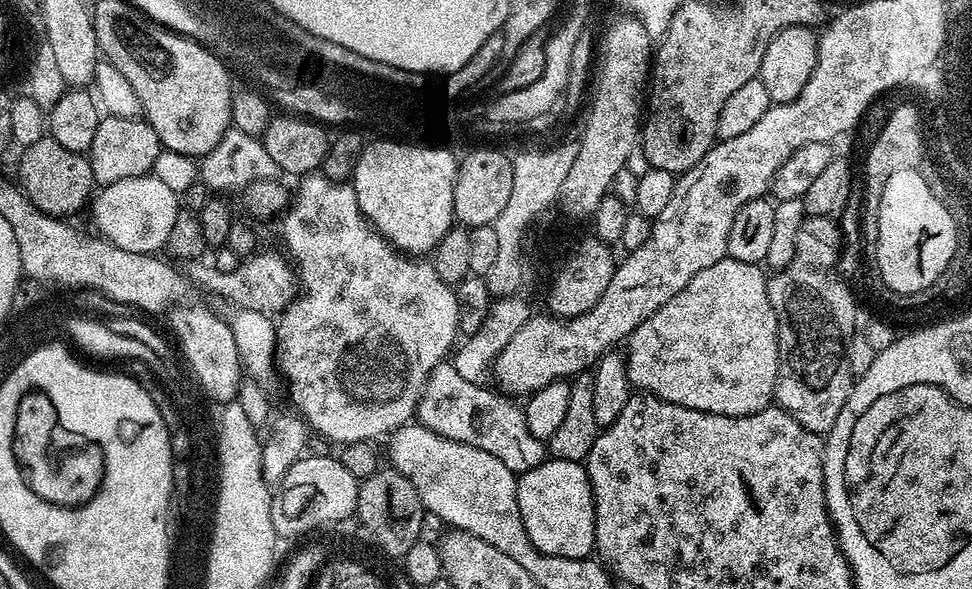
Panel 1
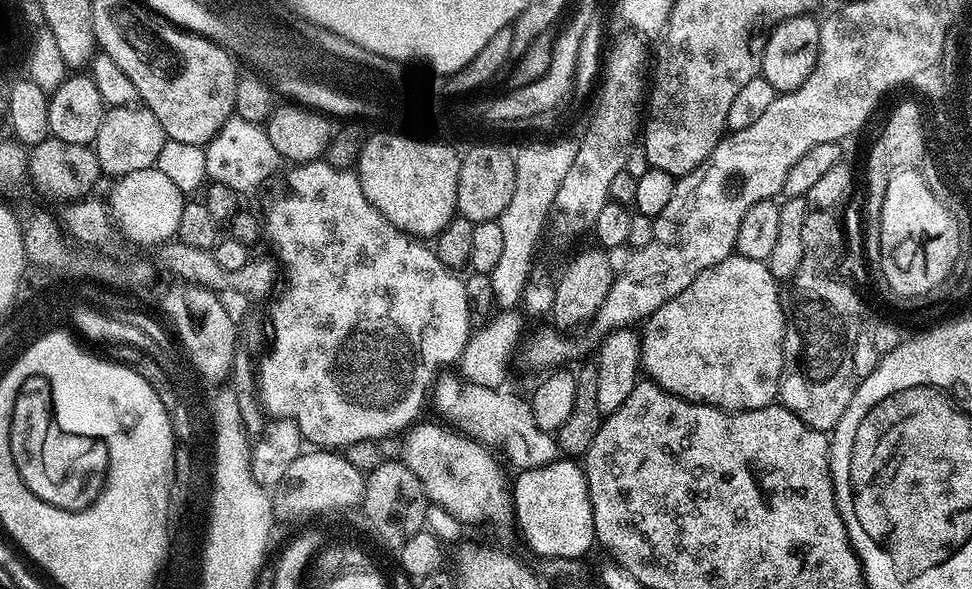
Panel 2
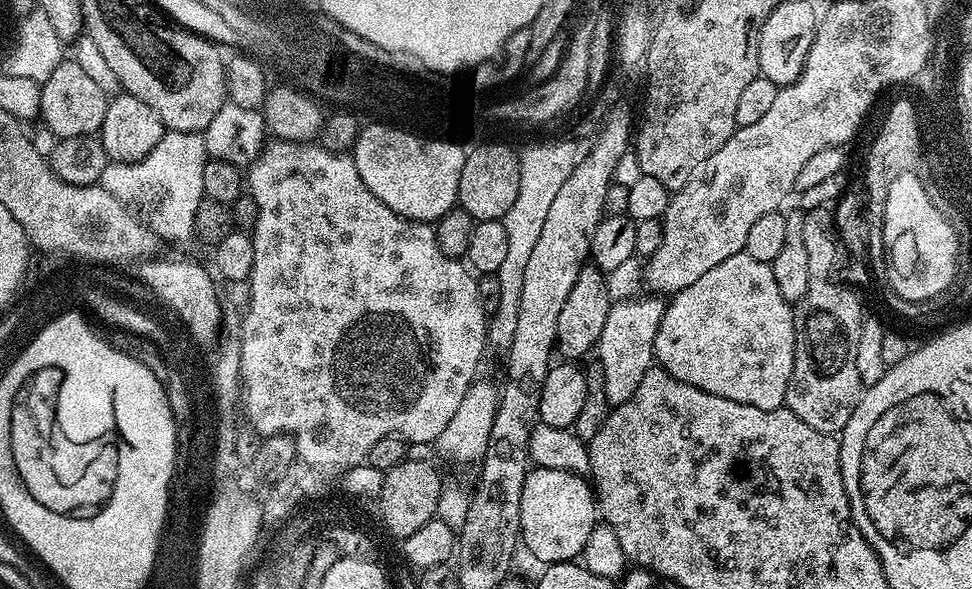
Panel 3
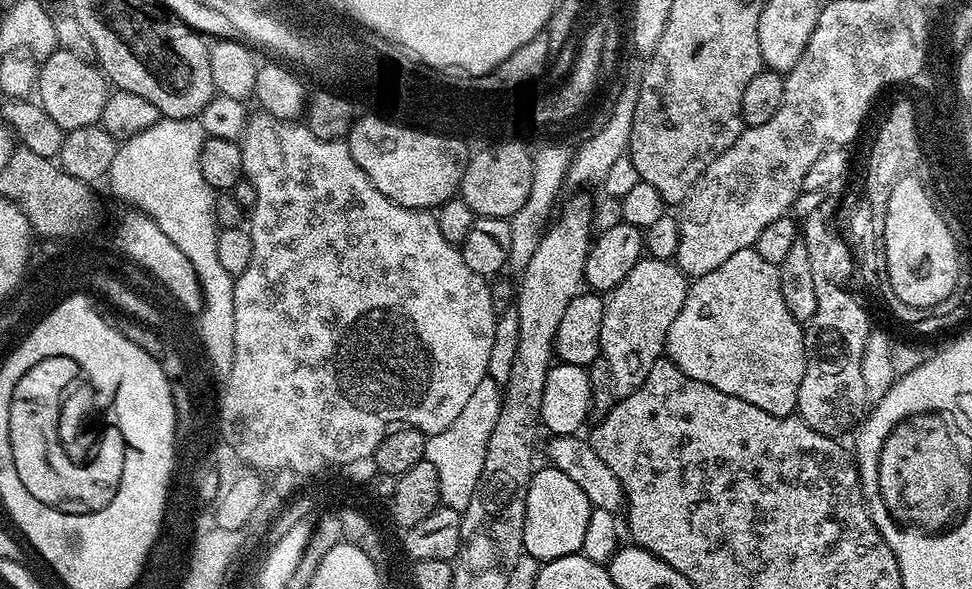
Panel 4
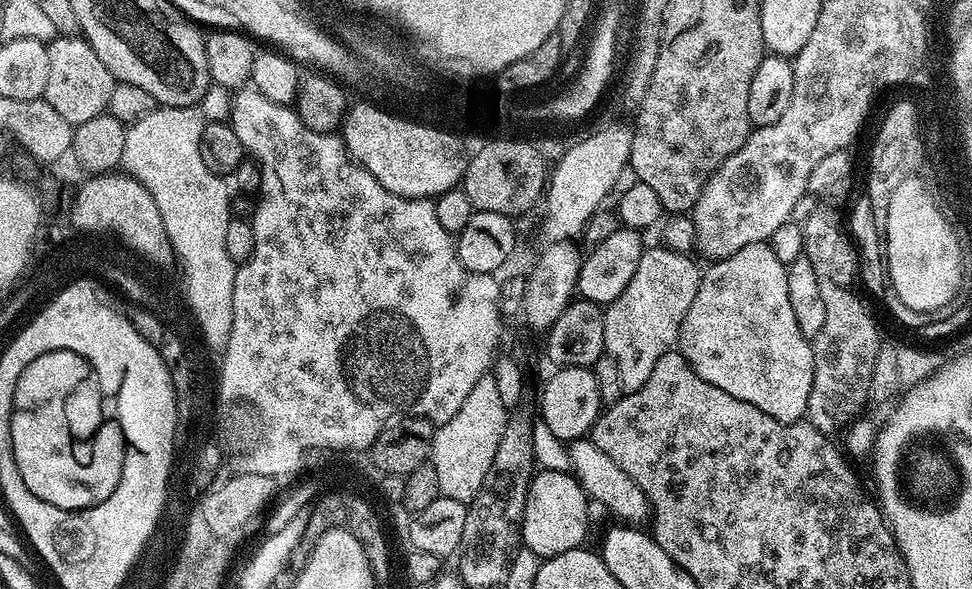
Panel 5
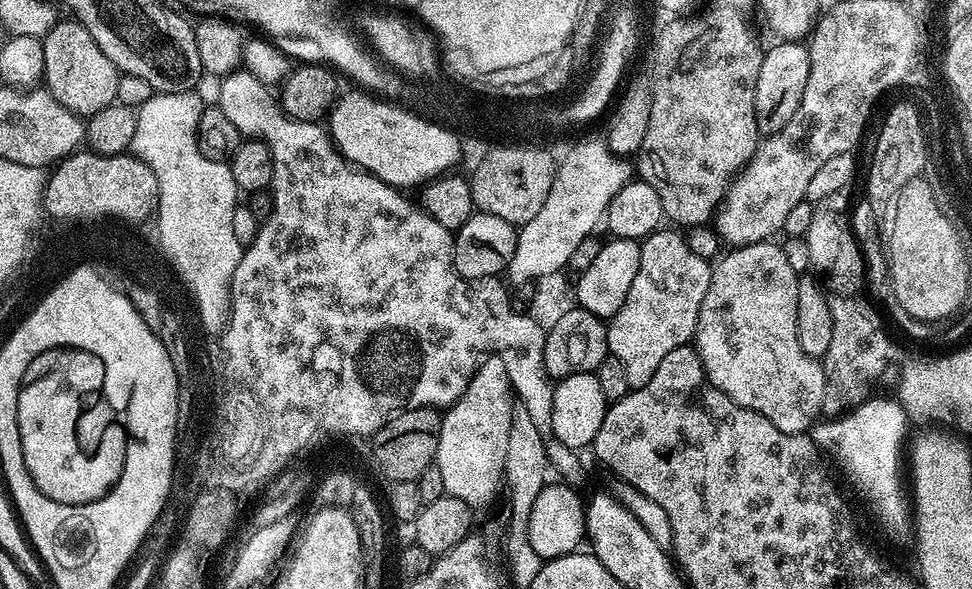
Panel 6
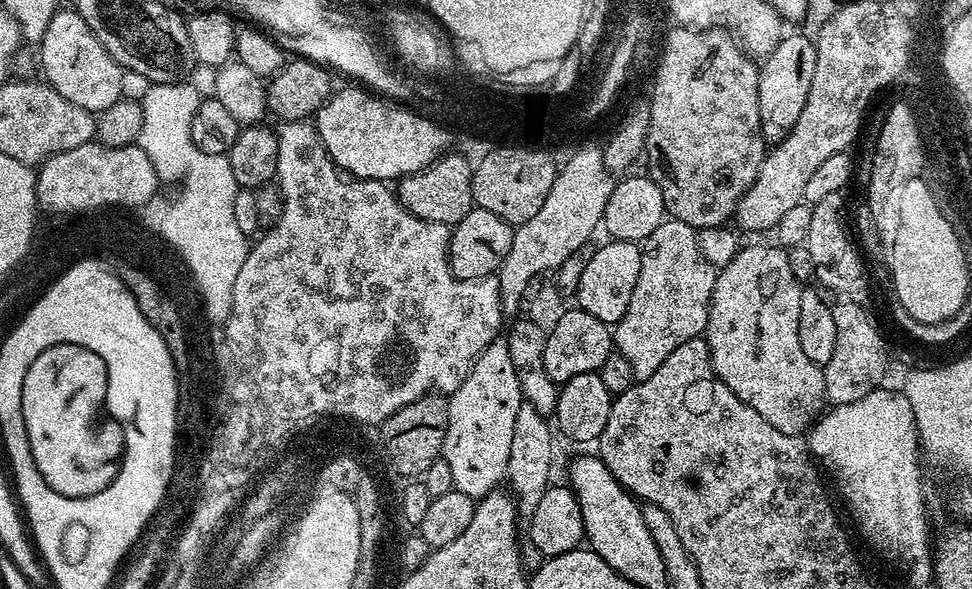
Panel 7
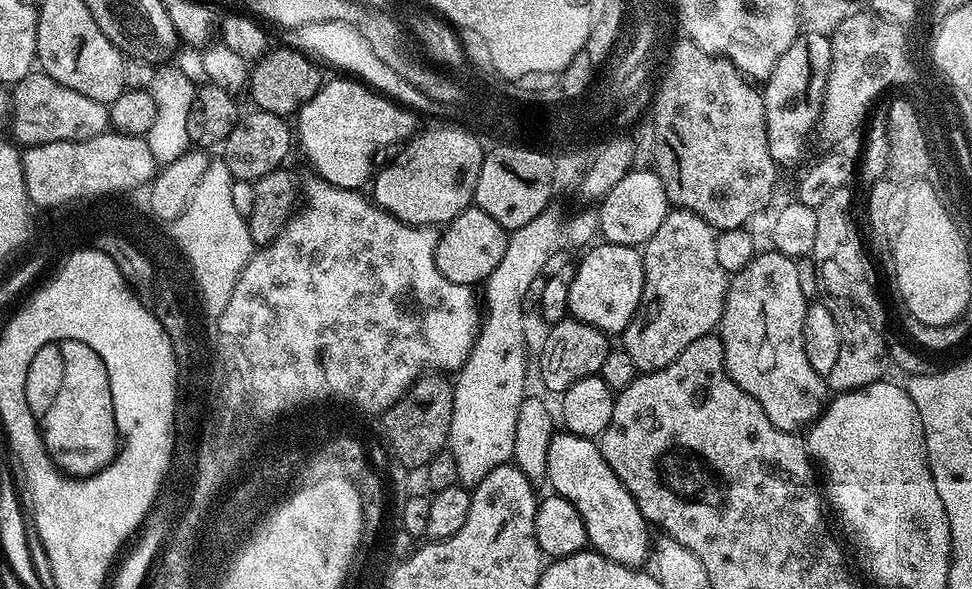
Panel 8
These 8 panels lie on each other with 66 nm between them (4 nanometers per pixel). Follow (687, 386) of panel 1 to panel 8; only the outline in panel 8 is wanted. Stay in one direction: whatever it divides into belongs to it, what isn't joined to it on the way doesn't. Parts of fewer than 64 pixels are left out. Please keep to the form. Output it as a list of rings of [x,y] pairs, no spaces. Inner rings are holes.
[[[775,250],[767,251],[753,256],[752,261],[728,281],[718,325],[718,335],[724,347],[724,371],[739,388],[750,394],[750,398],[754,398],[754,402],[758,402],[758,406],[762,406],[762,410],[766,410],[766,418],[770,418],[775,428],[799,433],[819,420],[830,392],[825,377],[819,376],[814,366],[810,366],[806,346],[802,346],[802,322],[806,322],[810,300],[803,296],[799,286],[796,260]]]

